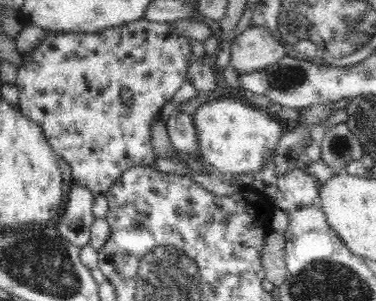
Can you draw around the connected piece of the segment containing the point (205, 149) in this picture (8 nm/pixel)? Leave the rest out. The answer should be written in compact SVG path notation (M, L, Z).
M222 97L219 101L204 103L192 116L198 134L197 155L222 174L254 174L266 165L268 154L275 153L285 130L276 117L265 109L255 108L235 98Z

